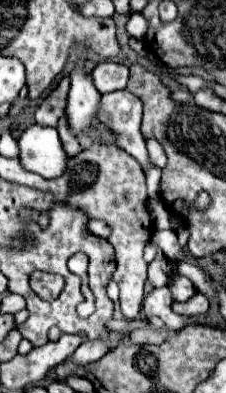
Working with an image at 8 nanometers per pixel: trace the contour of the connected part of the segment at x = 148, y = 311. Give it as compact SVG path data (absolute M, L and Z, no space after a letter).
M164 286L164 288L152 288L146 294L146 298L144 298L144 314L146 314L146 318L158 316L168 328L180 330L180 328L186 326L186 322L184 322L186 316L180 316L180 314L176 314L172 310L174 302L176 300L172 298L168 286Z

